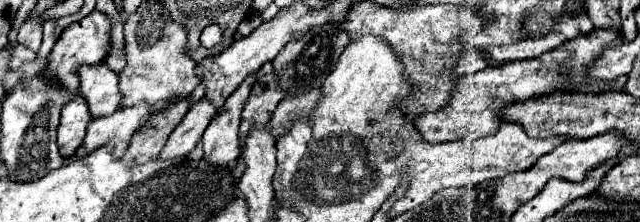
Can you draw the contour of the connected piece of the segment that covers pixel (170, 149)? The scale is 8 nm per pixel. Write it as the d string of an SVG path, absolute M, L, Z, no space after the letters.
M205 97L193 103L187 115L183 117L183 121L179 123L179 127L175 127L175 131L171 133L171 139L167 141L159 157L169 159L169 157L179 157L179 155L189 155L195 149L197 141L201 139L209 121L213 119L215 111L217 111L215 105Z

